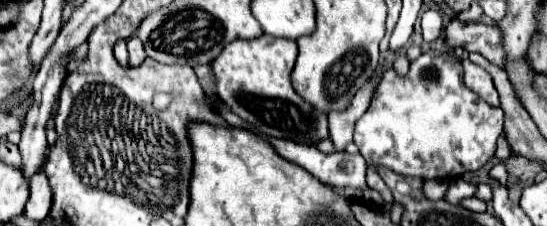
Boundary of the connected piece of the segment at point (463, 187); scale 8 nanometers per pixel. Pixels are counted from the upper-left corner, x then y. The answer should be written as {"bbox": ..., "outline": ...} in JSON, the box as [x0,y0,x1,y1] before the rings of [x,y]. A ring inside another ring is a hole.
{"bbox":[444,178,478,204],"outline":[[[454,178],[454,180],[450,182],[450,188],[448,188],[448,192],[446,192],[444,198],[446,198],[448,202],[452,202],[452,204],[458,204],[462,198],[474,196],[476,186],[478,186],[478,182],[466,182],[466,180],[462,180],[462,178]]]}

